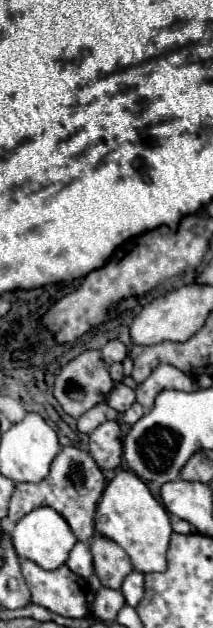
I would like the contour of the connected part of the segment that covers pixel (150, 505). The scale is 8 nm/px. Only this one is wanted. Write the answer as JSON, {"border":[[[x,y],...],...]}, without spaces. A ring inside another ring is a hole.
{"border":[[[132,471],[116,473],[116,477],[106,485],[102,493],[102,499],[94,515],[94,523],[96,533],[118,543],[128,553],[134,569],[140,571],[142,575],[152,571],[164,571],[168,567],[166,551],[172,535],[170,517],[166,509],[152,497],[148,487],[136,473]]]}

